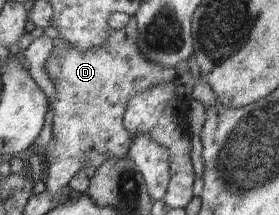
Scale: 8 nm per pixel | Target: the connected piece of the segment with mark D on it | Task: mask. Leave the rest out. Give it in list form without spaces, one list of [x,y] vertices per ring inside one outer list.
[[[133,16],[125,28],[114,29],[107,40],[99,46],[78,49],[69,44],[64,38],[52,39],[53,50],[45,63],[49,78],[55,85],[55,99],[48,103],[48,111],[53,114],[52,137],[43,154],[46,163],[46,189],[53,196],[68,184],[69,180],[83,169],[96,169],[107,159],[123,158],[128,156],[131,136],[124,127],[123,117],[127,101],[135,95],[144,93],[151,87],[158,85],[177,84],[180,76],[174,67],[164,67],[147,60],[138,45],[138,28]]]

